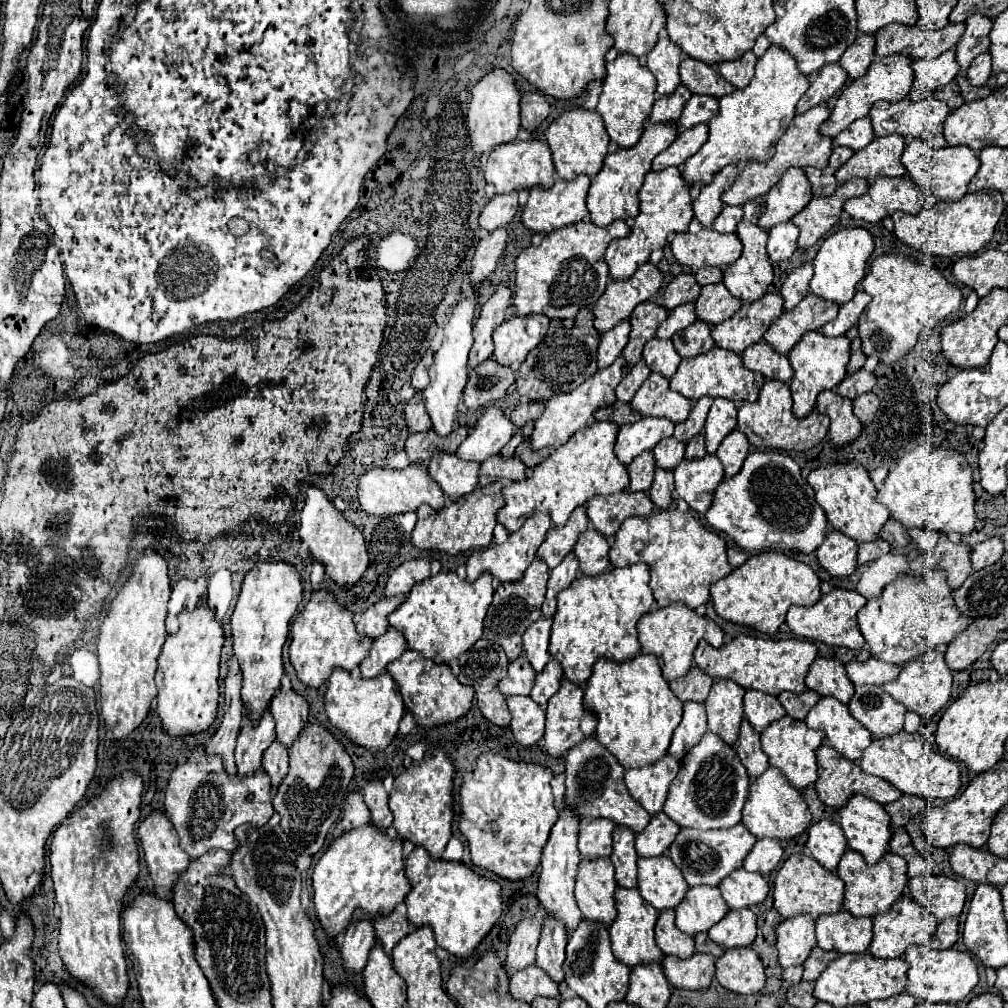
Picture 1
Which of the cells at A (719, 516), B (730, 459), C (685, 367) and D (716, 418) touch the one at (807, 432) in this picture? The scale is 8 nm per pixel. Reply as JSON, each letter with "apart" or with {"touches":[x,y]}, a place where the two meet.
{"A":{"touches":[771,449]},"B":{"touches":[745,436]},"C":{"touches":[757,395]},"D":{"touches":[737,415]}}

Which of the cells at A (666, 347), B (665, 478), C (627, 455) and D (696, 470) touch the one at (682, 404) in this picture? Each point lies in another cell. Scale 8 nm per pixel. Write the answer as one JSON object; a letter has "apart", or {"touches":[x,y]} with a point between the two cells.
{"A":{"touches":[661,374]},"B":"apart","C":{"touches":[660,416]},"D":"apart"}

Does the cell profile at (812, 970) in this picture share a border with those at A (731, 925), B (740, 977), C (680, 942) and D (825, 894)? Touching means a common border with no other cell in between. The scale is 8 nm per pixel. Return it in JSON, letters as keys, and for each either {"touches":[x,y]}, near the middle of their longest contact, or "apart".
{"A":"apart","B":"apart","C":"apart","D":"apart"}

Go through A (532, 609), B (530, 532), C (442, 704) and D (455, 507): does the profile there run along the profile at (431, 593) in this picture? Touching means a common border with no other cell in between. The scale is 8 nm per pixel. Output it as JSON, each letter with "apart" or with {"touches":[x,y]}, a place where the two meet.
{"A":{"touches":[487,610]},"B":{"touches":[480,574]},"C":{"touches":[426,656]},"D":"apart"}

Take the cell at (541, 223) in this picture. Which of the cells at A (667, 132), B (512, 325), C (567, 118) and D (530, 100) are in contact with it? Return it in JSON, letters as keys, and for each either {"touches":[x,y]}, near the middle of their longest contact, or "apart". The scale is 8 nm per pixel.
{"A":{"touches":[586,199]},"B":"apart","C":{"touches":[573,178]},"D":"apart"}

